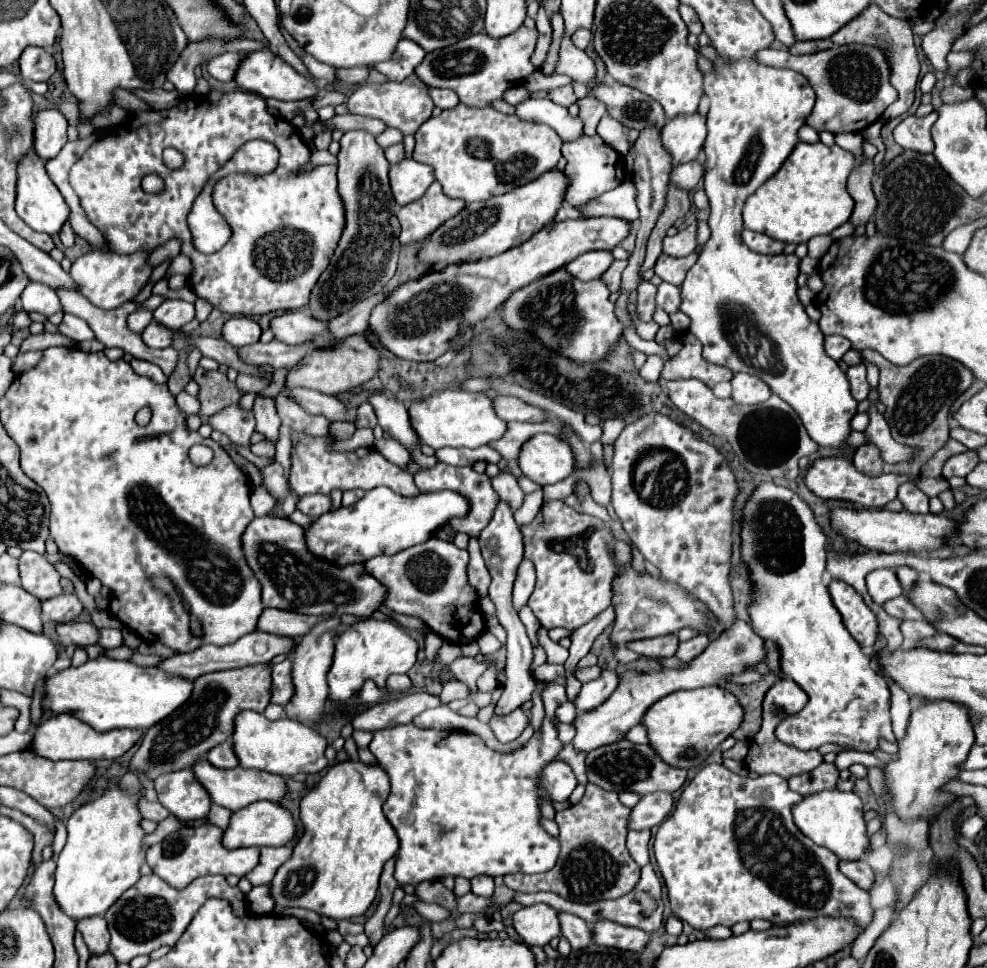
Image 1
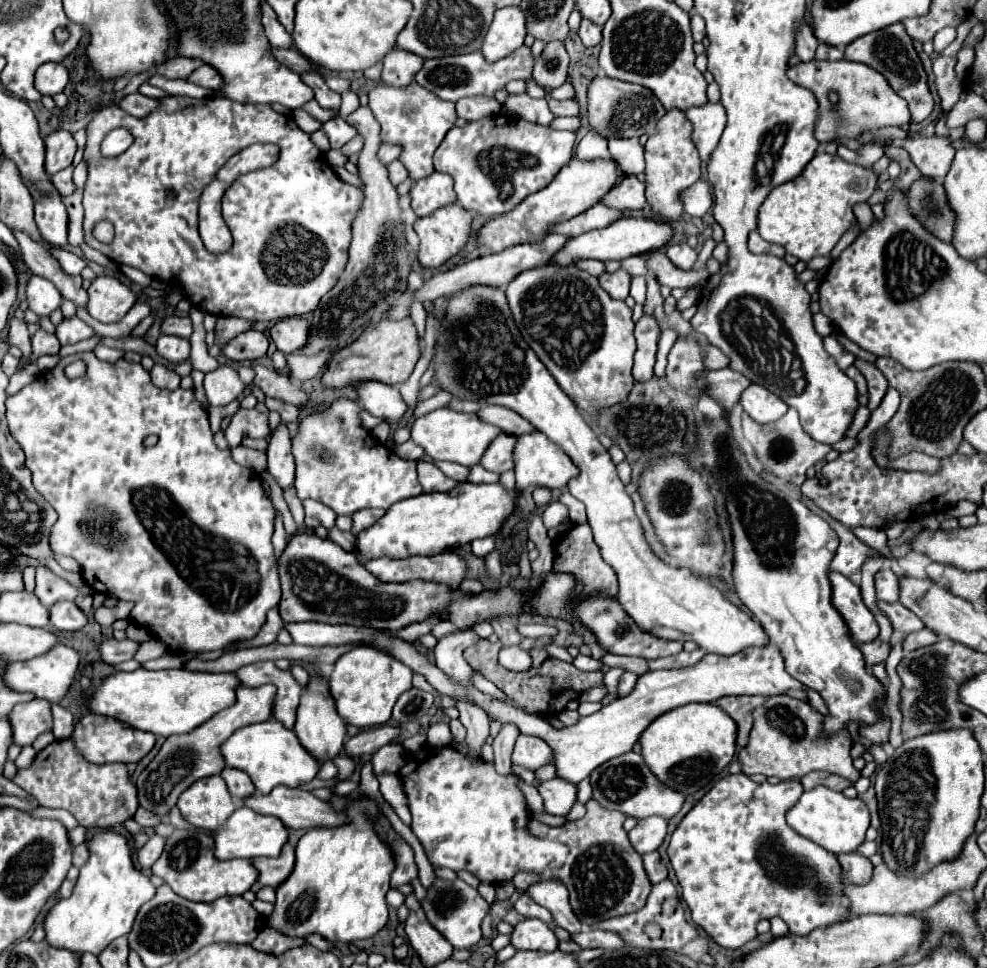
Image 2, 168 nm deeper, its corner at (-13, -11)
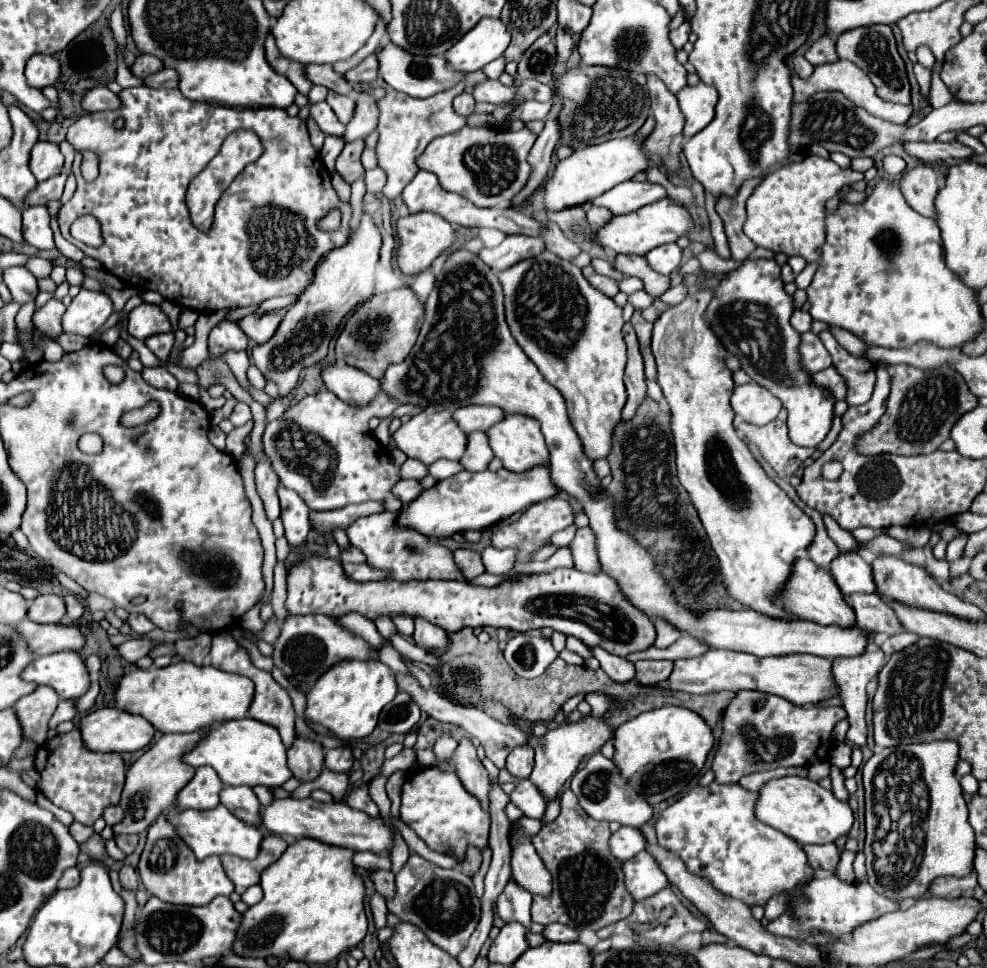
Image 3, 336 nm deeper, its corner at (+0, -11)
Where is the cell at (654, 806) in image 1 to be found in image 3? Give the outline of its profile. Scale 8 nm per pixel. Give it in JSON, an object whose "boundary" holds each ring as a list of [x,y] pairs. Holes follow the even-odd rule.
{"boundary":[[[620,827],[616,833],[612,833],[610,841],[610,853],[618,859],[618,861],[628,861],[632,859],[636,853],[640,853],[646,845],[644,835],[640,829],[636,827]]]}

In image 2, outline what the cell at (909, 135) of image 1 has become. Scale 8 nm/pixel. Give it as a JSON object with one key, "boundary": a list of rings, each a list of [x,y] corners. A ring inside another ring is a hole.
{"boundary":[[[919,137],[919,139],[905,139],[903,147],[909,151],[913,163],[921,171],[923,177],[943,179],[949,171],[953,161],[955,149],[951,147],[949,137]]]}

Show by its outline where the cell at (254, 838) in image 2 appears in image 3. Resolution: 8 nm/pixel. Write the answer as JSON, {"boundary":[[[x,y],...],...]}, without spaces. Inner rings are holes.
{"boundary":[[[218,805],[216,809],[210,809],[210,811],[186,809],[186,811],[180,811],[172,817],[168,815],[166,821],[176,829],[178,837],[194,851],[198,861],[202,861],[210,855],[224,855],[224,853],[230,853],[230,855],[236,855],[242,859],[252,859],[252,857],[256,857],[256,851],[258,851],[260,841],[262,841],[260,829],[250,827],[244,821],[240,821],[224,805]]]}

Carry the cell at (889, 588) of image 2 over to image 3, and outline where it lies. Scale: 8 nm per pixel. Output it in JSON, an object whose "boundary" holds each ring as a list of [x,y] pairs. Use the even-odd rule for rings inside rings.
{"boundary":[[[856,551],[840,553],[830,563],[830,575],[844,595],[876,591],[876,585],[872,581],[872,567]]]}

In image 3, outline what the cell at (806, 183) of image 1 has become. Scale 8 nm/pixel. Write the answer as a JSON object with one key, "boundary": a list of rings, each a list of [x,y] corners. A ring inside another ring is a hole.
{"boundary":[[[808,155],[802,163],[786,163],[764,177],[764,181],[754,189],[746,203],[748,219],[744,223],[744,233],[764,249],[774,253],[784,253],[788,257],[800,255],[806,263],[820,259],[820,247],[824,243],[824,203],[834,197],[840,189],[854,181],[864,179],[864,173],[854,169],[842,169],[830,159],[818,155]]]}

